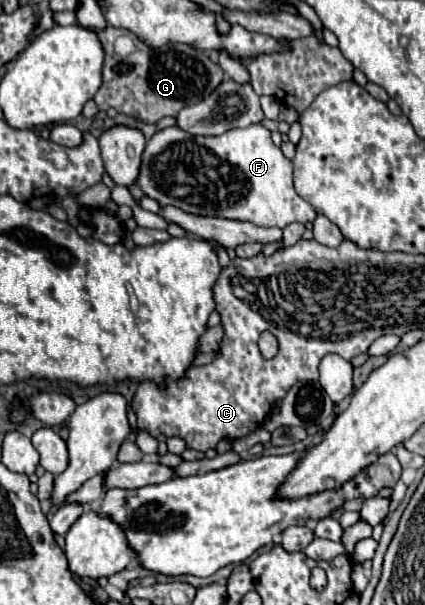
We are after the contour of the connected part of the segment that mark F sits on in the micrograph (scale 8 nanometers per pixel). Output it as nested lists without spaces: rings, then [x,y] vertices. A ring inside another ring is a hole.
[[[252,124],[248,128],[234,128],[222,136],[190,136],[188,132],[172,126],[156,132],[152,140],[146,144],[142,154],[142,168],[138,176],[138,186],[144,194],[160,206],[176,206],[188,214],[196,216],[218,216],[218,218],[234,218],[248,220],[258,226],[278,226],[284,228],[292,222],[314,222],[316,210],[310,202],[300,198],[294,190],[294,166],[282,154],[278,146],[274,146],[270,130],[262,124]]]

